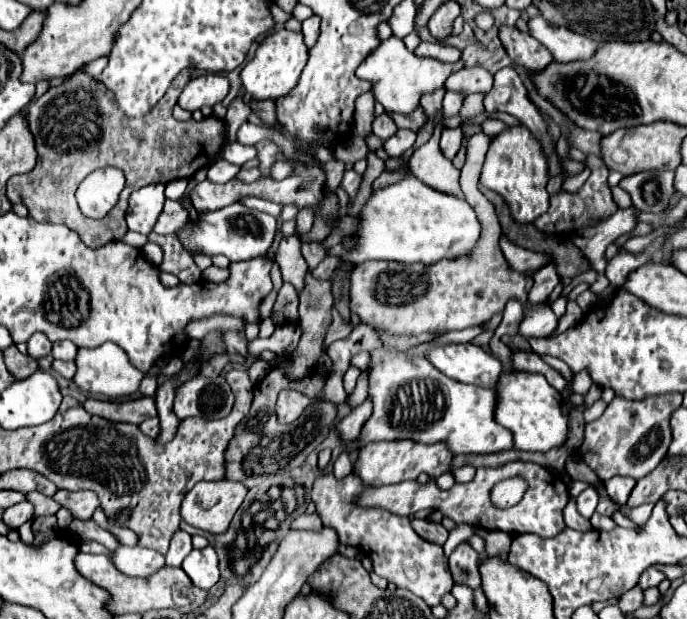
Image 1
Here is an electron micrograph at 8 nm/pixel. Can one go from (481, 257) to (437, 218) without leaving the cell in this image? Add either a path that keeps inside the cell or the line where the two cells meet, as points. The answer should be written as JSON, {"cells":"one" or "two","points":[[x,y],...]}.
{"cells":"two","points":[[430,265],[438,263],[443,259],[460,259],[470,255],[475,245],[479,242],[482,231],[481,222],[475,213],[475,209],[464,198]]}

